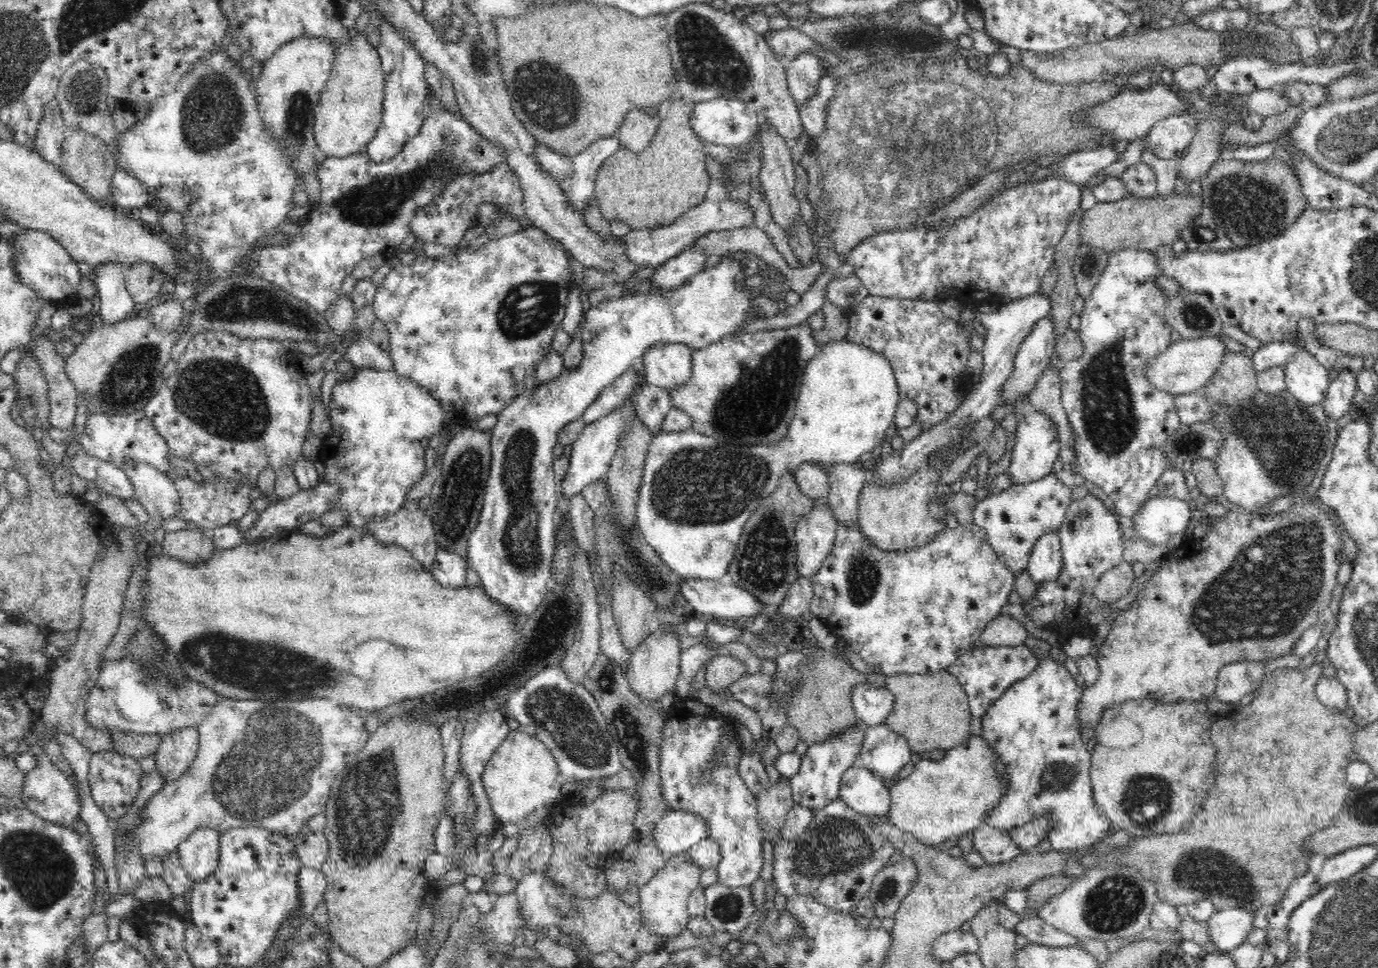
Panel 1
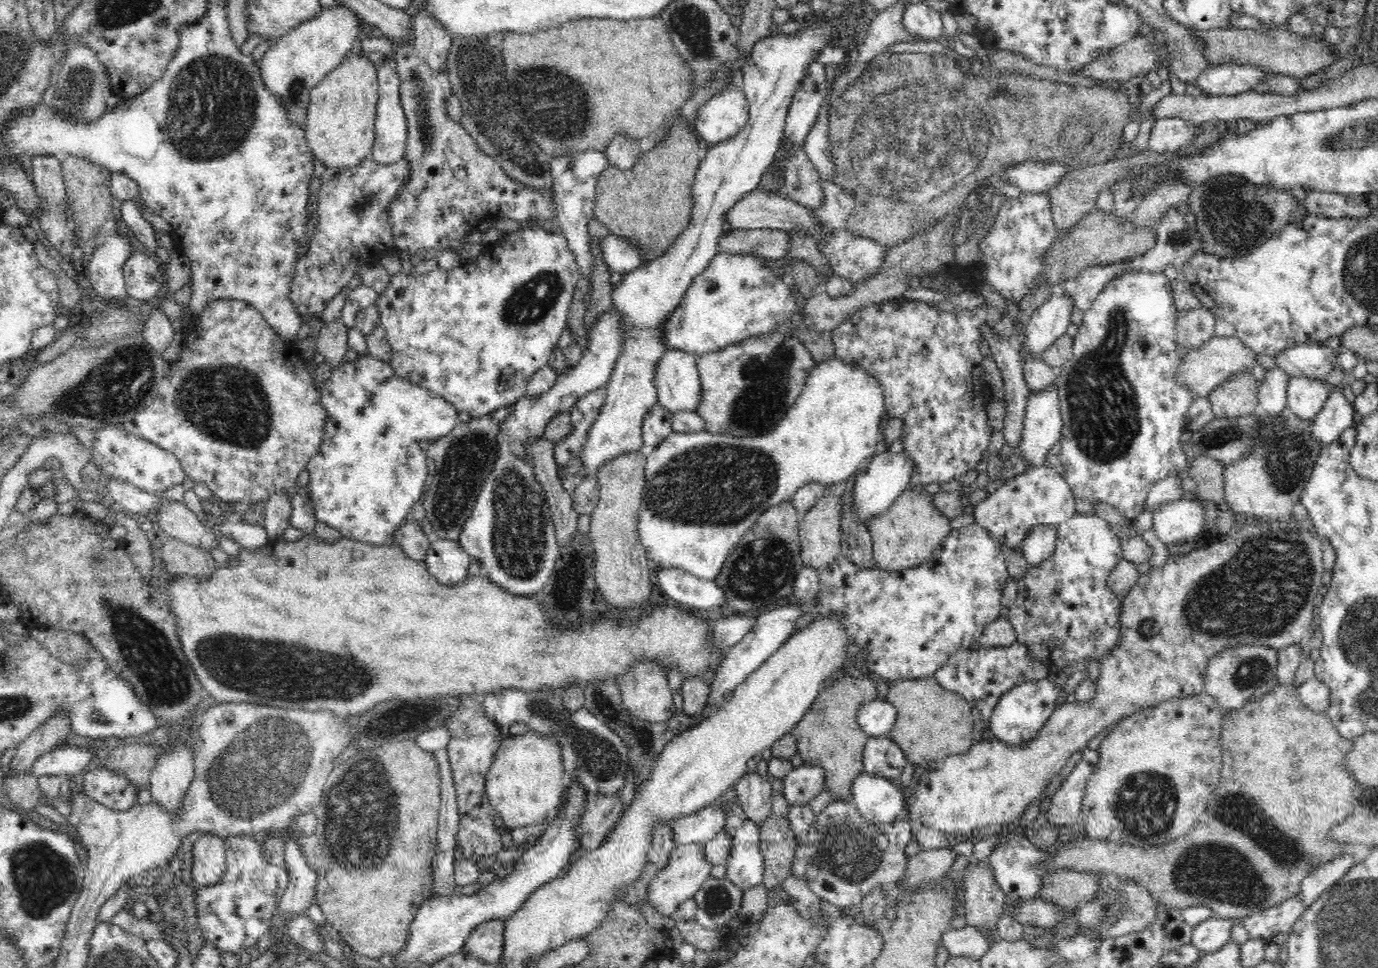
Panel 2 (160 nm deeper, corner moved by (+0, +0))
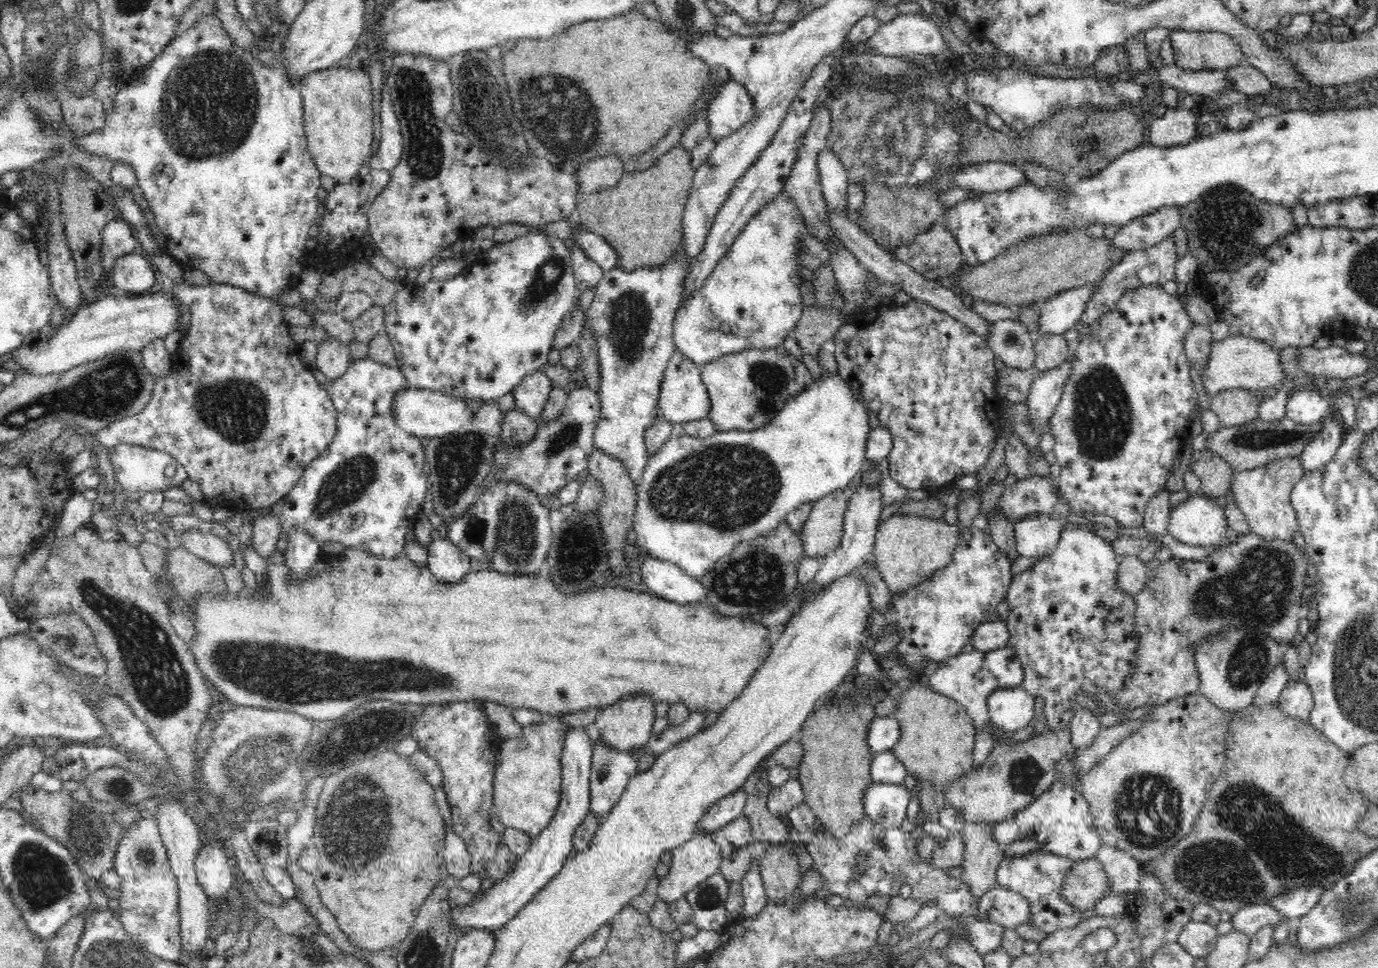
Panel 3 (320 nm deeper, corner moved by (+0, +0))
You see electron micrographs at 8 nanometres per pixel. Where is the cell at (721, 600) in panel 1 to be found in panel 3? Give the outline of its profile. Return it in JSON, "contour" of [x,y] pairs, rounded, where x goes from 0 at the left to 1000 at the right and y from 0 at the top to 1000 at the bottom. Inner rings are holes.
{"contour":[[[469,575],[464,587],[465,597],[478,617],[492,624],[508,622],[512,618],[512,608],[502,595],[488,581]]]}

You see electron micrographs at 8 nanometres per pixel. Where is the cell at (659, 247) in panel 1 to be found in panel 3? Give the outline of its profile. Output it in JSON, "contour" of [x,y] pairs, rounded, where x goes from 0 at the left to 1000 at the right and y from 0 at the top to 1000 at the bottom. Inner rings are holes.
{"contour":[[[419,240],[413,246],[413,252],[418,252],[424,257],[424,261],[429,267],[438,281],[446,278],[448,276],[449,264],[447,259],[440,251],[440,248],[430,240]]]}

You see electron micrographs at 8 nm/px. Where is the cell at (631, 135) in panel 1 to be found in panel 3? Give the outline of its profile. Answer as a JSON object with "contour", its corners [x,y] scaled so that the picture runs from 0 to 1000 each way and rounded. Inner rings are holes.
{"contour":[[[434,161],[424,167],[417,179],[419,198],[422,201],[434,199],[435,196],[445,194],[454,178],[451,161]]]}

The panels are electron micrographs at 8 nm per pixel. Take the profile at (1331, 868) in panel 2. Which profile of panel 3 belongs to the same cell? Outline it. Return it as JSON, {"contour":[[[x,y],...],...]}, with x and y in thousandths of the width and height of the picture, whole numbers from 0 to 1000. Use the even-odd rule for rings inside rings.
{"contour":[[[959,913],[943,915],[943,917],[939,917],[935,924],[925,926],[921,930],[921,936],[925,938],[930,946],[938,951],[949,944],[949,941],[953,936],[955,936],[962,919],[962,917]]]}

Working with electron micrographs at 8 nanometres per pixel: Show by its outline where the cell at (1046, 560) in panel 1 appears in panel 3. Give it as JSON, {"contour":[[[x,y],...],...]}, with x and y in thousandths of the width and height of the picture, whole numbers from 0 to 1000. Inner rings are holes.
{"contour":[[[747,530],[737,539],[736,556],[739,574],[758,575],[768,562],[772,538],[761,530]]]}

